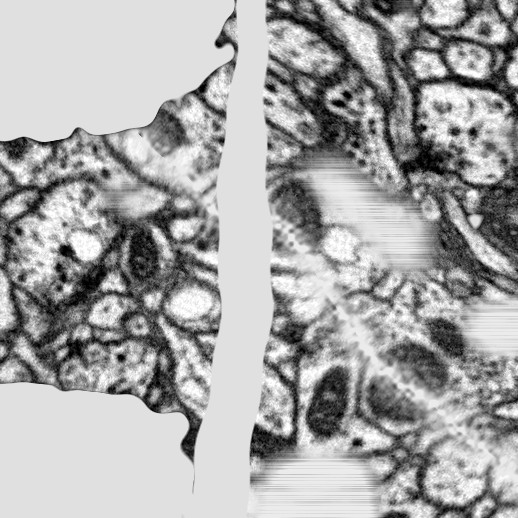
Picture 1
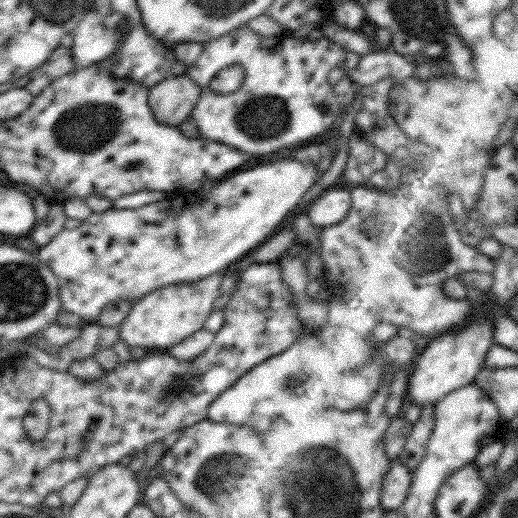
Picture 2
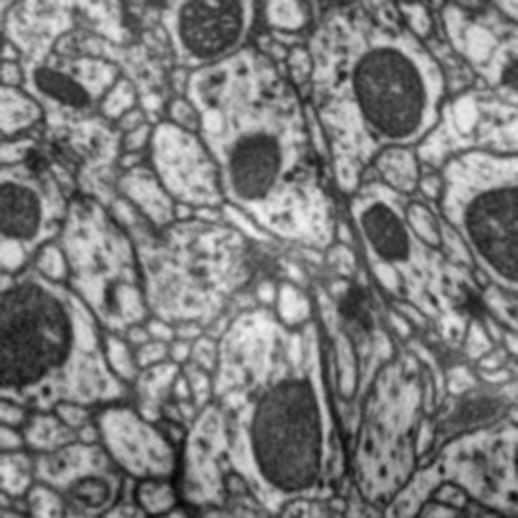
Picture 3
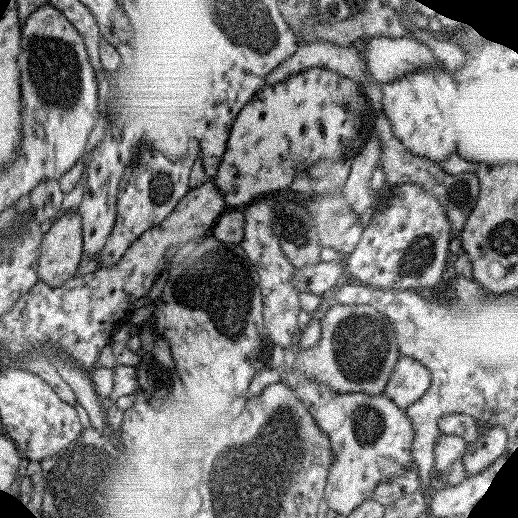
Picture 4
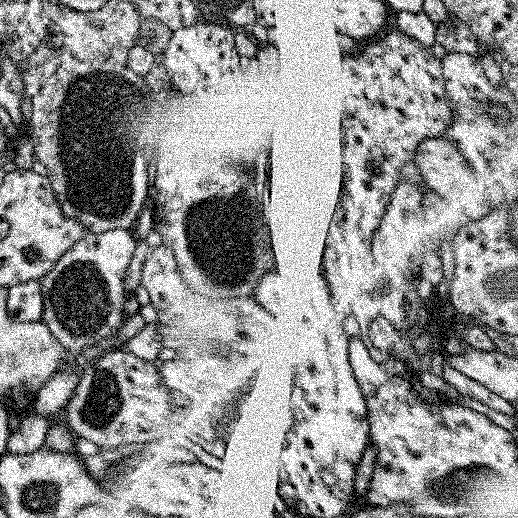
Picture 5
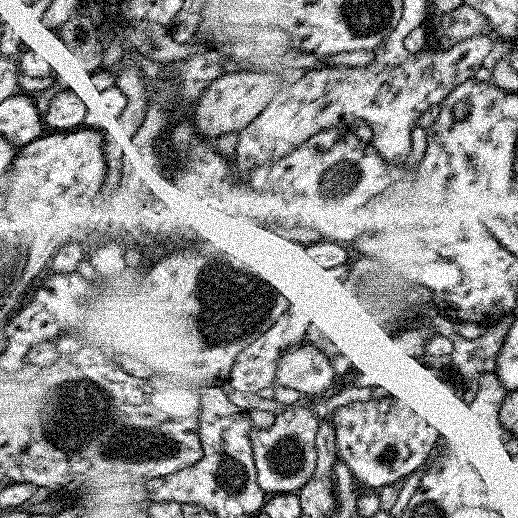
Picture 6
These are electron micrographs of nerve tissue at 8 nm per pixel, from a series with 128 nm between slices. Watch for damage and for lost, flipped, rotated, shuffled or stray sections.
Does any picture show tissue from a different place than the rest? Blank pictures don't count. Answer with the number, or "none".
none

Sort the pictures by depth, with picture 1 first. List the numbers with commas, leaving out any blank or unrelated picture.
1, 6, 4, 5, 2, 3

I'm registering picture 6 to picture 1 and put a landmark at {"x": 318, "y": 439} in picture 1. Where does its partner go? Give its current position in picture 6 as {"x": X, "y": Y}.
{"x": 228, "y": 480}

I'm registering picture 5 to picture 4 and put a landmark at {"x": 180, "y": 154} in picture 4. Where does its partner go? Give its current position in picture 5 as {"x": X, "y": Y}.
{"x": 380, "y": 333}

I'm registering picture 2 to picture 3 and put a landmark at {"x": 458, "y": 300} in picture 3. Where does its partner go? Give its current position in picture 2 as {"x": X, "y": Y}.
{"x": 301, "y": 46}

